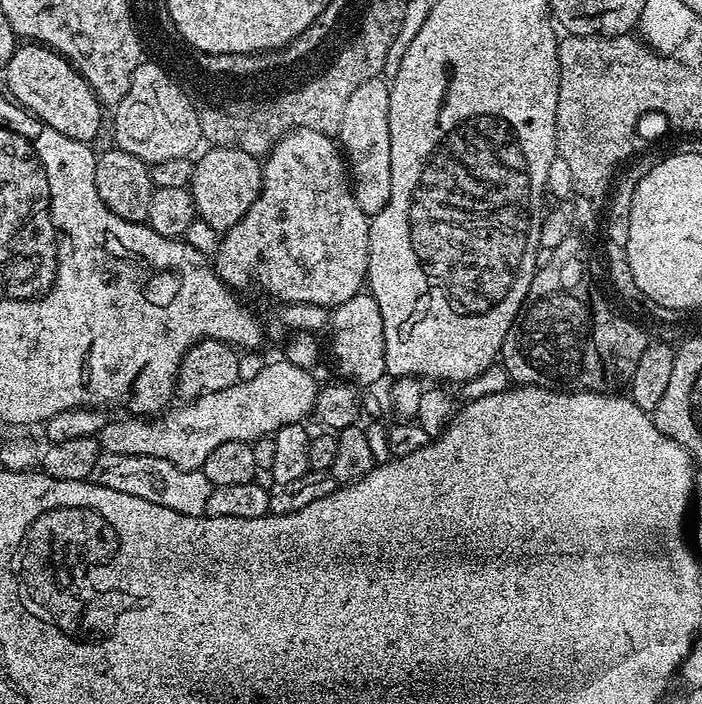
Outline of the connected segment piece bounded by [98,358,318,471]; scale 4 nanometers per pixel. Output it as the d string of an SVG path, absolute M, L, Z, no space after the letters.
M278 358L278 360L265 363L264 369L257 375L255 375L252 381L239 381L234 386L230 386L226 390L218 390L214 394L206 394L205 396L199 396L196 400L189 400L181 403L181 408L175 408L175 406L169 407L163 414L157 415L155 418L144 418L148 420L116 420L116 418L109 419L108 424L102 427L98 435L100 441L101 453L109 452L116 455L146 455L156 460L165 459L167 462L172 463L175 467L180 468L182 471L194 471L196 469L203 469L206 458L210 458L210 453L216 449L217 446L222 446L222 442L242 442L247 440L249 442L257 442L265 436L265 438L271 437L279 428L286 426L287 424L301 423L305 418L304 415L311 413L316 407L316 393L318 391L318 383L312 377L313 373L307 368L299 368L296 365L292 365L290 361L285 358Z

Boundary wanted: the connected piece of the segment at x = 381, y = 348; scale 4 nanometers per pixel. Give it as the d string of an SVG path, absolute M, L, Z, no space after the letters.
M361 292L337 305L331 312L332 352L339 370L345 375L343 377L357 385L374 384L384 378L385 331L377 300L369 292Z

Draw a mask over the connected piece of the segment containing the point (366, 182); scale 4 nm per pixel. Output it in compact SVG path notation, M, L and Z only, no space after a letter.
M366 84L356 95L344 117L344 139L340 142L350 169L352 193L370 218L377 216L390 202L390 98L389 88Z

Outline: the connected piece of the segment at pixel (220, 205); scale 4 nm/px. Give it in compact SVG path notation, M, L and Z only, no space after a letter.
M212 146L208 150L200 161L195 161L190 191L197 217L209 223L219 234L223 234L229 232L242 219L250 206L254 206L264 173L261 161L241 149Z

